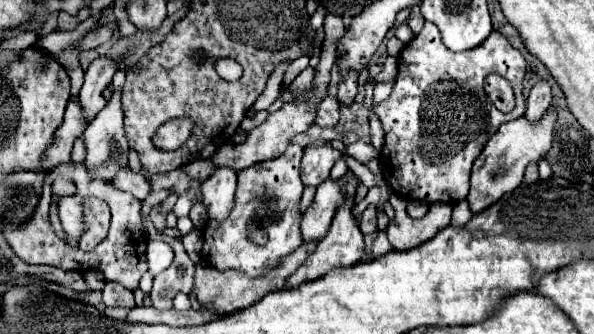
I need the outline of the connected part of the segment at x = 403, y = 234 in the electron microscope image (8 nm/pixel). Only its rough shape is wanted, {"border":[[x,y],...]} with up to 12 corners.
{"border":[[392,193],[396,211],[386,235],[396,251],[430,241],[450,225],[452,207],[432,203],[422,219],[406,213],[406,201]]}

